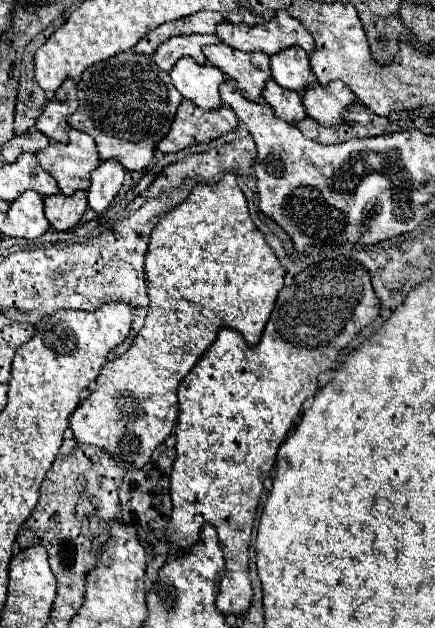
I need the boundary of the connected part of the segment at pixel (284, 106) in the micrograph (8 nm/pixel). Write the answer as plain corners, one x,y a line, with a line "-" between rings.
274,80
266,82
266,88
262,90
262,98
274,108
274,114
288,124
296,124
302,118
306,118
306,110
298,92
290,92
278,86

